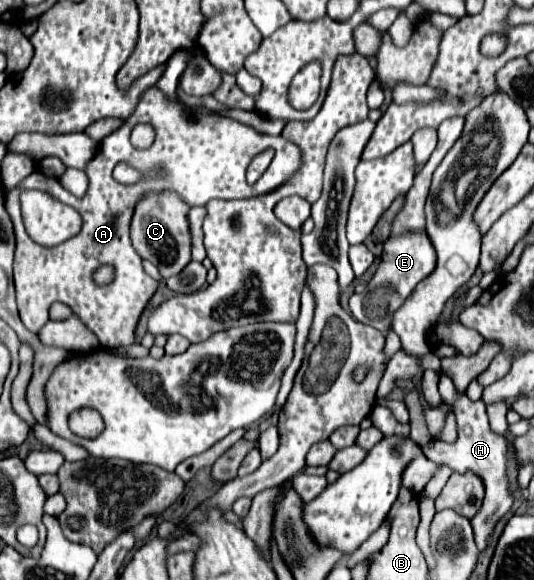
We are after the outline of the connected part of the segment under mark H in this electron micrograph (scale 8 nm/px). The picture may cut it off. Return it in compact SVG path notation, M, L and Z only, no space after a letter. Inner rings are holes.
M441 373L441 379L439 379L439 393L441 393L443 401L453 405L459 437L455 443L443 443L443 441L433 443L431 441L429 445L423 447L423 455L439 465L451 467L457 473L473 471L477 477L483 479L485 499L483 499L481 509L477 511L477 515L471 519L471 527L475 533L477 549L485 551L485 547L489 545L489 539L493 537L497 521L513 507L513 501L515 501L513 489L511 489L511 483L507 477L507 439L503 435L497 435L491 431L489 419L487 419L487 409L485 409L483 401L469 401L465 395L457 395L451 377L445 373Z

